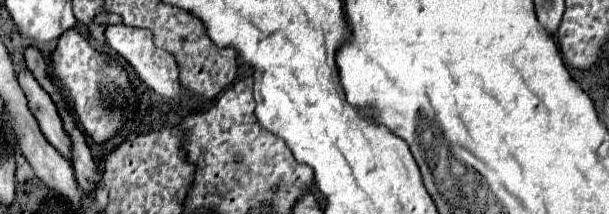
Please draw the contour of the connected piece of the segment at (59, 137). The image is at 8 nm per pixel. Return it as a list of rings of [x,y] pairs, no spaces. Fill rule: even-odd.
[[[20,66],[18,70],[18,84],[22,86],[26,98],[28,98],[28,108],[34,112],[34,118],[38,120],[38,126],[46,140],[64,156],[70,160],[70,138],[66,136],[62,128],[62,120],[50,100],[50,96],[42,90],[42,86],[36,82],[36,78],[30,74],[26,66]]]

